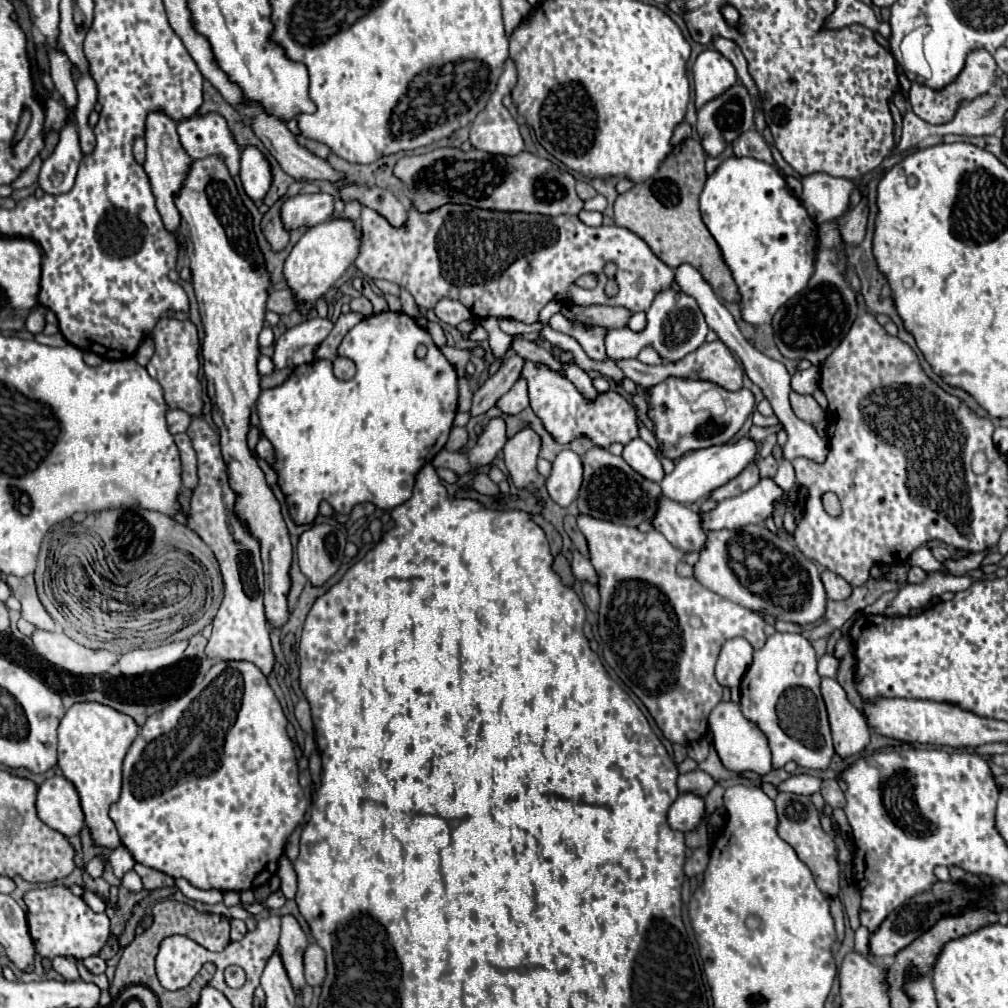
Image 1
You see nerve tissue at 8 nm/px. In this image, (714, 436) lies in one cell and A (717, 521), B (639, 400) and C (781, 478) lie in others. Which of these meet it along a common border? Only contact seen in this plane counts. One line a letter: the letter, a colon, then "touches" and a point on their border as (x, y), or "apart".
A: apart
B: touches (648, 411)
C: apart

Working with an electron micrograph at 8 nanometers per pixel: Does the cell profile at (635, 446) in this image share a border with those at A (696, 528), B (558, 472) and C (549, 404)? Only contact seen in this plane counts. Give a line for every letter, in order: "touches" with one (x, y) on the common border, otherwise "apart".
A: apart
B: apart
C: touches (632, 439)

